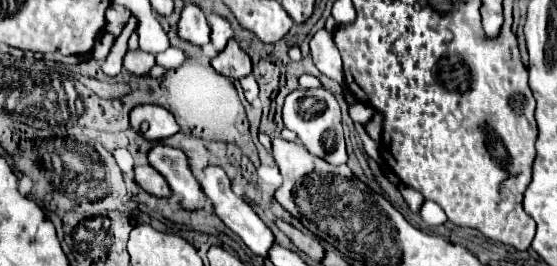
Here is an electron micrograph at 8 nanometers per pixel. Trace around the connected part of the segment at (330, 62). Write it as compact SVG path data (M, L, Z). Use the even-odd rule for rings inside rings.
M318 30L314 34L314 38L310 40L310 52L312 52L314 66L322 74L336 80L338 84L344 84L342 60L340 60L340 52L332 40L332 34L328 34L326 30Z

